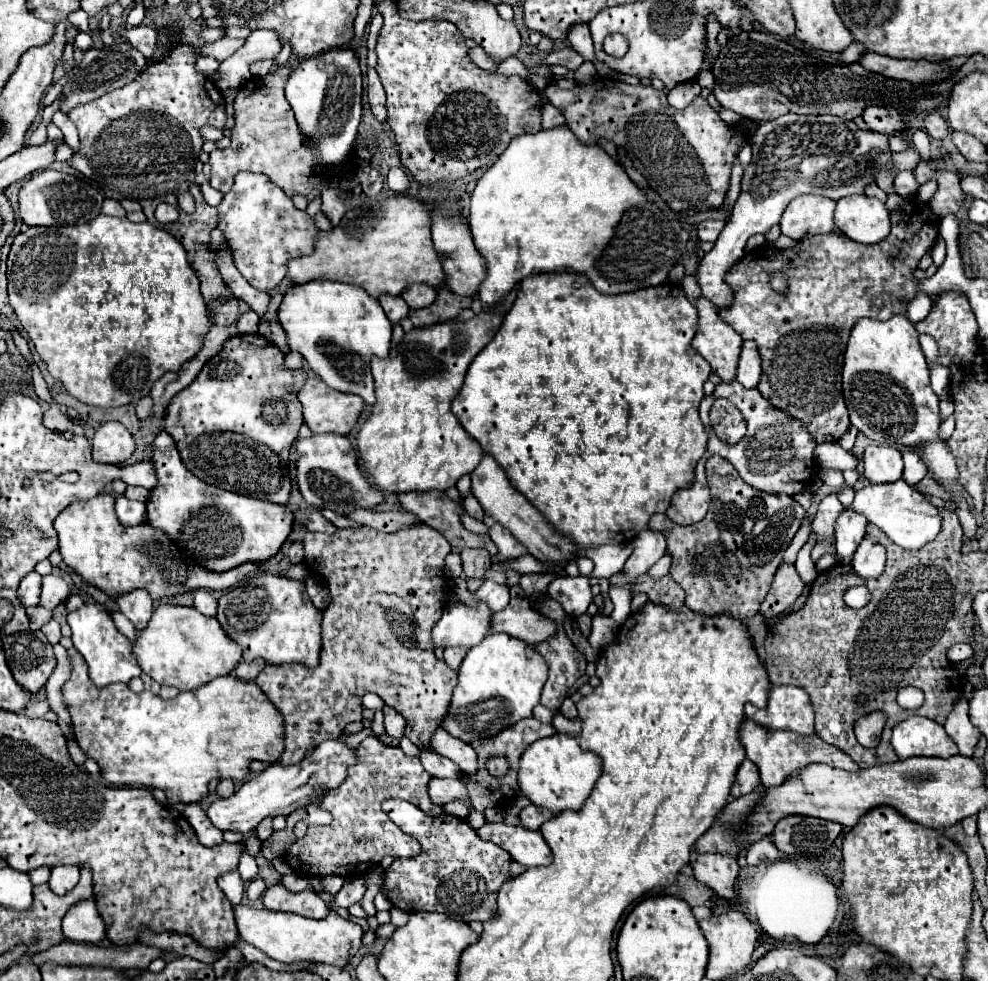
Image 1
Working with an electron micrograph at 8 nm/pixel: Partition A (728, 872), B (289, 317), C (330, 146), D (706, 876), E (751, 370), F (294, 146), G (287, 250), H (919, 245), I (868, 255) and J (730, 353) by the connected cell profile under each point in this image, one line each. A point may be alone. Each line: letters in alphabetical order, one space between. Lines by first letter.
A D
B
C
E
F
G
H I
J

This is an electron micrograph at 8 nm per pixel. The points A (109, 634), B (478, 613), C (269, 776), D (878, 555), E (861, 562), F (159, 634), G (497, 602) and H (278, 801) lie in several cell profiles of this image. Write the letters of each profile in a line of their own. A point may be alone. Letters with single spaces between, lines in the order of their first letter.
A
B
C H
D E
F
G

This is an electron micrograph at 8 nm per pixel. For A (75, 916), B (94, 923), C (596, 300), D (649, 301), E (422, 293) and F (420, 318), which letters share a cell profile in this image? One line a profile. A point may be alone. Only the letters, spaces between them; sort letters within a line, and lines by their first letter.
A B
C D
E
F

